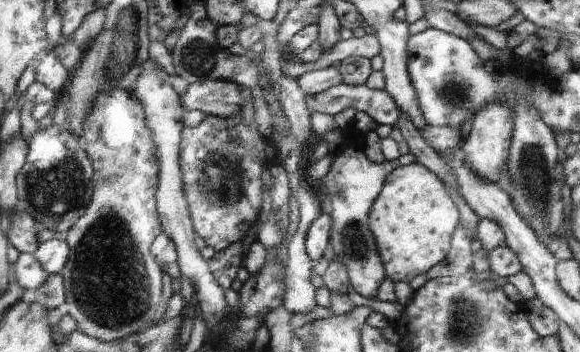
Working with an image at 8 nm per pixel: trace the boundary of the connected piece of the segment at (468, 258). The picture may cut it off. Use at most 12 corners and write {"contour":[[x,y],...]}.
{"contour":[[466,225],[454,234],[450,253],[426,274],[461,276],[473,269]]}

